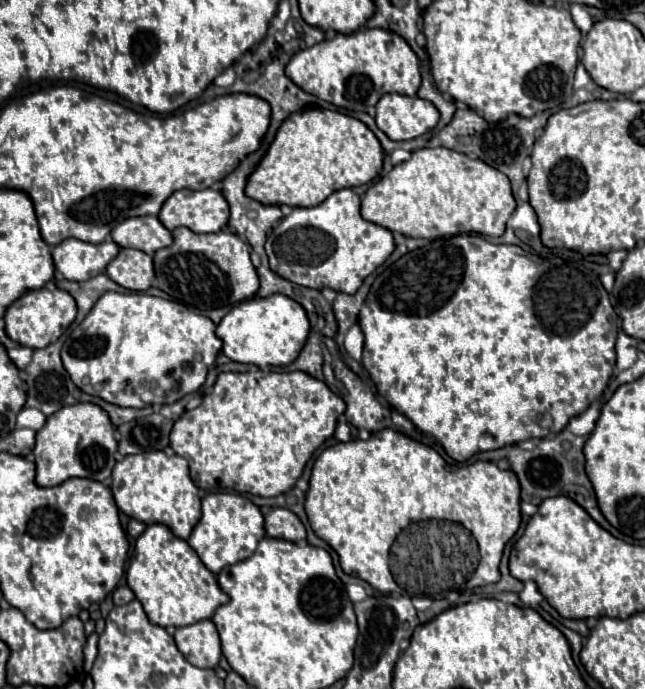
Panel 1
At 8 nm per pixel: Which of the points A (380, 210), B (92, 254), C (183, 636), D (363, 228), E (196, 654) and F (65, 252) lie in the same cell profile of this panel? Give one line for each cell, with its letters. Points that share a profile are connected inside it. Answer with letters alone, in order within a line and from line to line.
A
B F
C E
D

